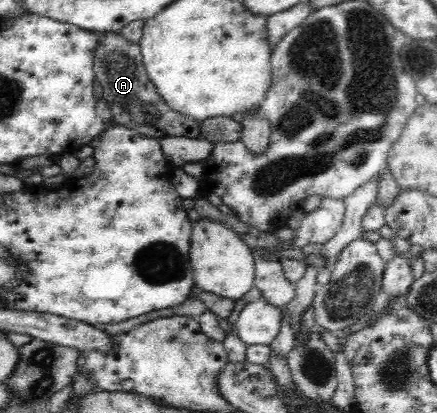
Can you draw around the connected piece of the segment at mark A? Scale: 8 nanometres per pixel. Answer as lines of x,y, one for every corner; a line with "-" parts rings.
96,33
96,36
99,36
99,42
92,52
94,81
102,86
103,98
110,105
114,122
145,137
160,139
185,136
198,139
198,121
174,112
162,101
154,83
144,70
139,44
129,42
119,33

